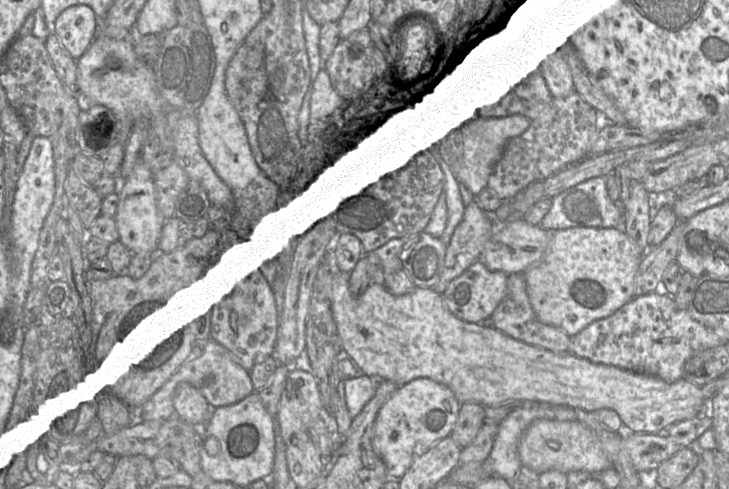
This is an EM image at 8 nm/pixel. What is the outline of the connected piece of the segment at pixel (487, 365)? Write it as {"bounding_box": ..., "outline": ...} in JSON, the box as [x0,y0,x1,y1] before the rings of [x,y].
{"bounding_box":[331,271,708,434],"outline":[[[334,271],[331,283],[331,310],[334,321],[337,325],[338,333],[342,343],[344,356],[348,356],[359,371],[375,380],[389,380],[397,386],[402,386],[408,382],[418,378],[429,378],[435,382],[441,383],[449,387],[455,394],[458,401],[462,404],[465,402],[475,402],[484,407],[491,407],[496,404],[502,404],[511,401],[540,401],[552,405],[564,405],[573,409],[581,409],[587,412],[606,408],[614,410],[621,418],[624,429],[634,433],[662,434],[670,426],[683,420],[691,419],[699,416],[708,406],[703,398],[701,388],[691,384],[685,379],[679,379],[675,382],[668,383],[658,377],[643,373],[636,373],[619,367],[593,363],[587,359],[580,358],[572,353],[555,353],[540,347],[532,346],[524,342],[513,339],[494,327],[485,328],[478,323],[469,323],[454,316],[445,306],[442,296],[432,288],[415,287],[411,292],[395,296],[388,289],[380,284],[371,283],[365,292],[359,296],[354,296],[349,289],[349,274],[340,271]]]}

